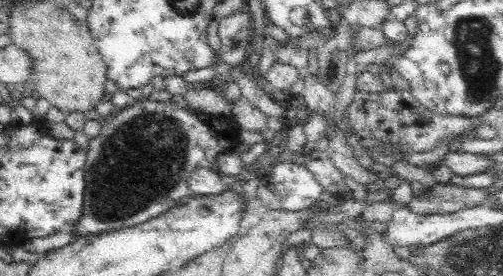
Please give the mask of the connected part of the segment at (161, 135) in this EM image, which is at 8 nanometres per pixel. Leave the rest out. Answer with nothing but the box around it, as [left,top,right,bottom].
[73,98,238,236]

